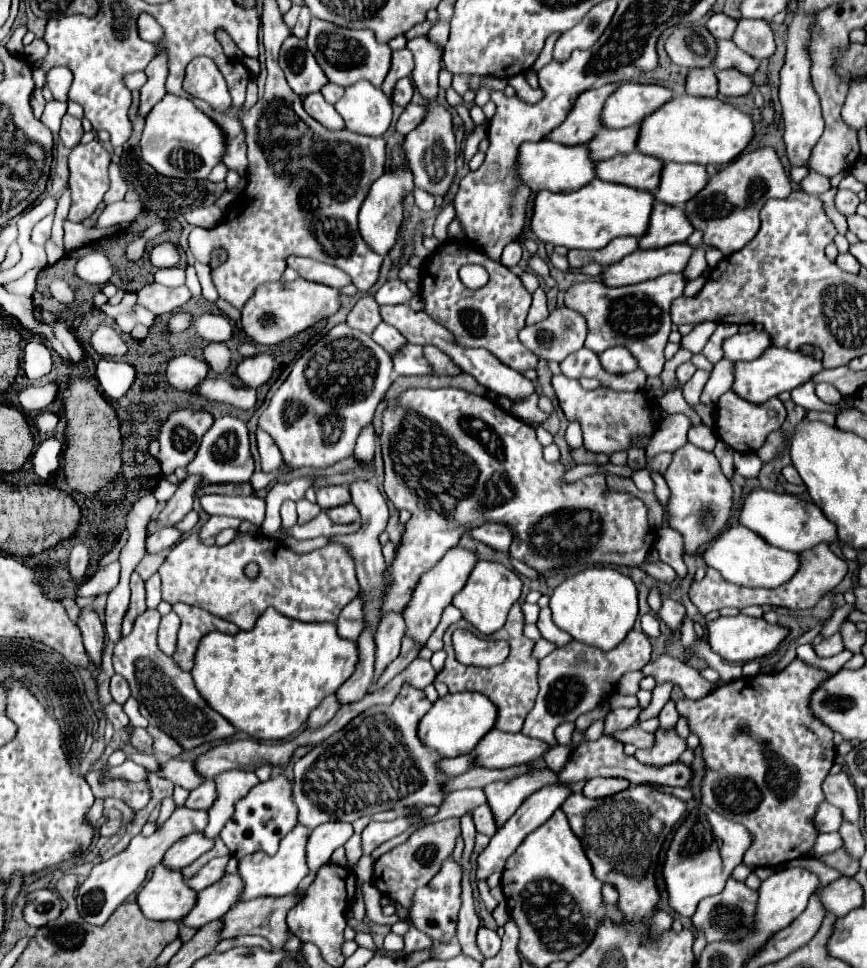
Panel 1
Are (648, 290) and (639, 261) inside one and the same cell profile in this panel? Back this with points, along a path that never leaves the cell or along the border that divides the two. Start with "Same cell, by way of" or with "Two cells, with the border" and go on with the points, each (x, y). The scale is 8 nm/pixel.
Two cells, with the border (601, 279), (608, 286), (624, 287), (656, 279), (666, 274), (683, 272)

